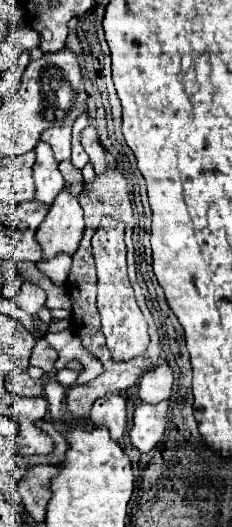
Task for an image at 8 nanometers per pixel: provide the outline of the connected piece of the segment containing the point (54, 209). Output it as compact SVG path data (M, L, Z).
M64 189L56 197L46 219L40 223L36 231L36 241L42 247L42 259L52 259L60 253L74 255L80 247L82 233L82 207L78 205L76 197L72 197L68 189Z

